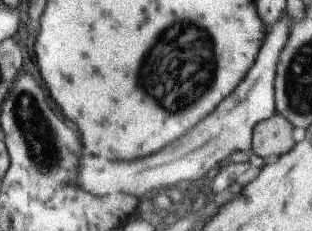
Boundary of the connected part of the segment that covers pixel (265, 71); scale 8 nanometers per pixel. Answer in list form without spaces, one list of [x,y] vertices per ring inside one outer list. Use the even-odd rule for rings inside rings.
[[[283,17],[269,30],[263,49],[258,53],[255,65],[242,81],[242,85],[218,105],[207,118],[182,138],[165,146],[159,153],[139,161],[109,161],[105,157],[84,157],[78,167],[78,184],[96,196],[131,194],[144,198],[152,189],[167,190],[181,181],[202,178],[217,163],[225,161],[235,151],[251,151],[254,146],[255,126],[278,113],[275,80],[278,78],[278,63],[290,38],[292,19]]]

